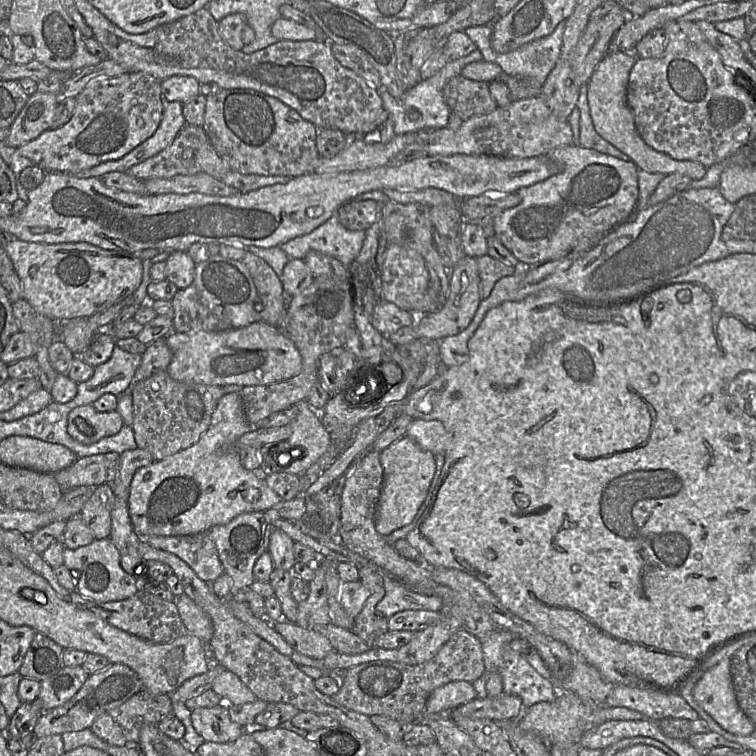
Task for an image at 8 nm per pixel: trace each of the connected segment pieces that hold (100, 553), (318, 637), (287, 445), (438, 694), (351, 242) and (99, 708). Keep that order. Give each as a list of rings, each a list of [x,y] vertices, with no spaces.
[[[95,539],[87,546],[77,549],[65,548],[64,562],[77,580],[76,591],[87,598],[98,602],[111,602],[125,600],[139,591],[137,578],[127,573],[121,566],[119,550],[111,539]]]
[[[287,621],[275,622],[273,627],[287,643],[301,654],[322,660],[329,653],[336,651],[328,638],[317,631],[303,629]]]
[[[307,400],[300,401],[293,406],[297,408],[298,413],[288,424],[292,428],[290,437],[272,445],[275,446],[278,458],[281,450],[285,450],[288,455],[291,450],[300,448],[304,450],[302,457],[295,458],[282,468],[284,473],[300,475],[324,455],[334,442],[330,432],[321,421],[320,413],[313,410]]]
[[[453,681],[436,688],[428,697],[423,715],[447,713],[477,698],[471,682]]]
[[[333,214],[313,231],[297,236],[279,247],[290,259],[304,259],[310,251],[317,251],[338,259],[349,266],[362,248],[365,230],[349,230]]]
[[[111,663],[105,670],[89,675],[79,692],[68,702],[39,716],[33,733],[40,739],[90,729],[99,716],[119,707],[141,690],[143,682],[136,671],[125,664]]]

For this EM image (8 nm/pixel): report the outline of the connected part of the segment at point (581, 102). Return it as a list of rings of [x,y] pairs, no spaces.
[[[582,85],[579,88],[576,108],[580,111],[579,146],[610,155],[626,162],[632,162],[626,154],[604,140],[595,130],[588,103],[587,85]]]

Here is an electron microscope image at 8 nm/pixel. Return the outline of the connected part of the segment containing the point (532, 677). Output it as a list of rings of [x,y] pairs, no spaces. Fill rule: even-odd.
[[[500,627],[480,637],[486,675],[492,672],[498,672],[503,681],[502,693],[519,696],[524,709],[540,702],[553,702],[556,699],[556,687],[553,681],[541,676],[531,666],[526,654],[521,654],[511,649],[510,642],[516,636],[517,634]]]

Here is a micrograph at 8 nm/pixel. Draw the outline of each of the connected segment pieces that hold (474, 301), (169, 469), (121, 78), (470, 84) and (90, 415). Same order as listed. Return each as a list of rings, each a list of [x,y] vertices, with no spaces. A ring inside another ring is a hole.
[[[466,255],[456,266],[449,269],[450,271],[450,291],[442,307],[437,311],[417,315],[414,322],[416,339],[440,340],[444,337],[453,336],[466,329],[475,316],[479,307],[479,272],[476,258]]]
[[[227,393],[219,399],[210,426],[197,443],[137,470],[131,482],[128,499],[128,511],[137,536],[143,540],[149,536],[197,534],[217,525],[226,524],[238,515],[264,512],[282,502],[287,502],[267,485],[266,474],[259,468],[248,470],[241,464],[236,442],[251,429],[252,425],[245,417],[239,393]]]
[[[126,72],[115,77],[97,77],[75,97],[74,113],[64,126],[43,132],[17,150],[21,156],[33,161],[46,173],[62,172],[75,175],[101,163],[120,159],[156,132],[163,115],[160,83],[161,80],[143,72]]]
[[[457,75],[446,83],[444,100],[462,120],[491,113],[499,106],[490,94],[489,84]]]
[[[83,405],[69,413],[67,432],[75,441],[89,445],[117,434],[123,425],[123,418],[116,410],[99,412],[92,405]]]

